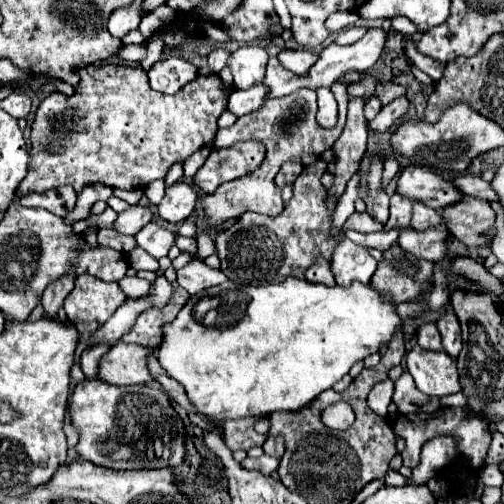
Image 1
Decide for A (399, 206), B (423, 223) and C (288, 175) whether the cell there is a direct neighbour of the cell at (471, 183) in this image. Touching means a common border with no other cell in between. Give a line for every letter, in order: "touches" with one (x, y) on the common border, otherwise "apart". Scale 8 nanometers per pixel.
A: apart
B: apart
C: apart

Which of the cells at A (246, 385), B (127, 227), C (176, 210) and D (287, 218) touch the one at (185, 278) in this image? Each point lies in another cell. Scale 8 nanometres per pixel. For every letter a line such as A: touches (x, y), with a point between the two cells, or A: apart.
A: touches (209, 287)
B: apart
C: apart
D: touches (223, 273)

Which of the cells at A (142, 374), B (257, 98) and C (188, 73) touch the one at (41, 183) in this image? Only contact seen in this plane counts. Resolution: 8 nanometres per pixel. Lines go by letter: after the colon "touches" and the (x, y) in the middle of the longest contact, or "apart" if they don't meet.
A: apart
B: touches (227, 101)
C: touches (164, 92)

